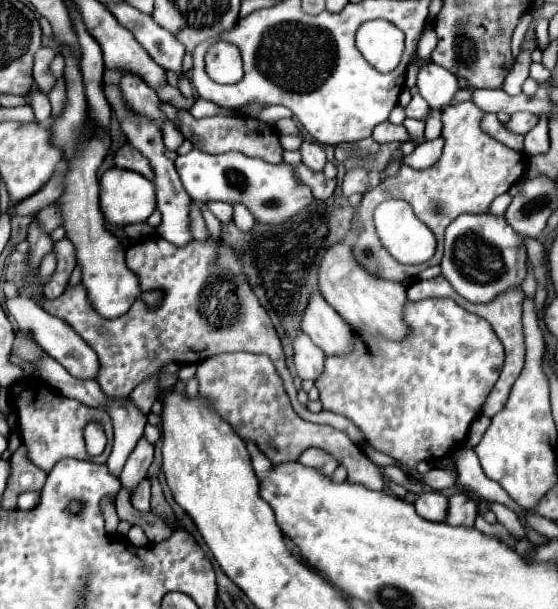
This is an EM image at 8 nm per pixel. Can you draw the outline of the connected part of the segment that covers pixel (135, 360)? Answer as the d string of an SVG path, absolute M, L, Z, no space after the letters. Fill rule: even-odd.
M155 236L127 248L127 266L139 274L141 292L163 292L163 302L159 306L149 308L139 298L127 314L107 320L93 310L87 290L81 284L67 286L63 296L55 300L47 300L45 296L39 298L39 306L45 312L71 324L73 330L97 352L99 376L95 380L107 398L127 398L135 386L155 376L169 362L201 362L221 352L265 354L275 364L277 374L287 386L293 410L301 418L331 424L337 430L345 431L354 443L364 442L360 429L345 416L324 409L314 413L297 402L297 390L285 364L281 340L277 338L265 308L259 304L257 296L247 284L239 258L231 248L225 244L215 244L213 238L207 242L195 240L183 248L177 248L161 236Z

